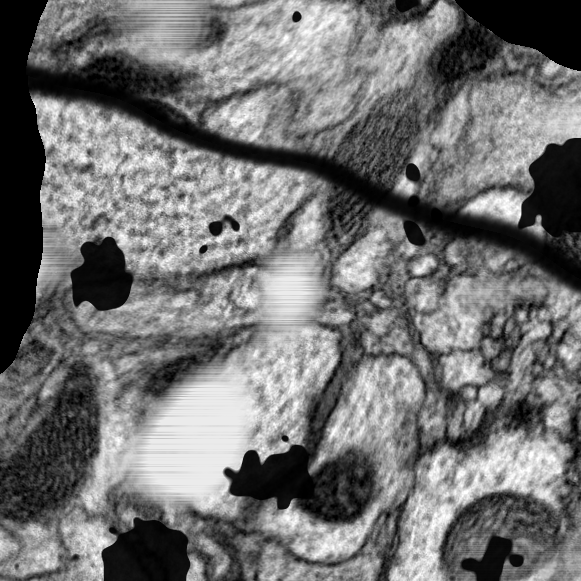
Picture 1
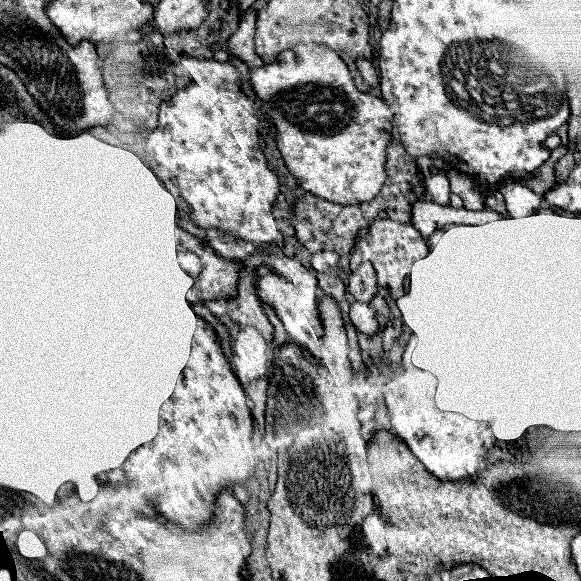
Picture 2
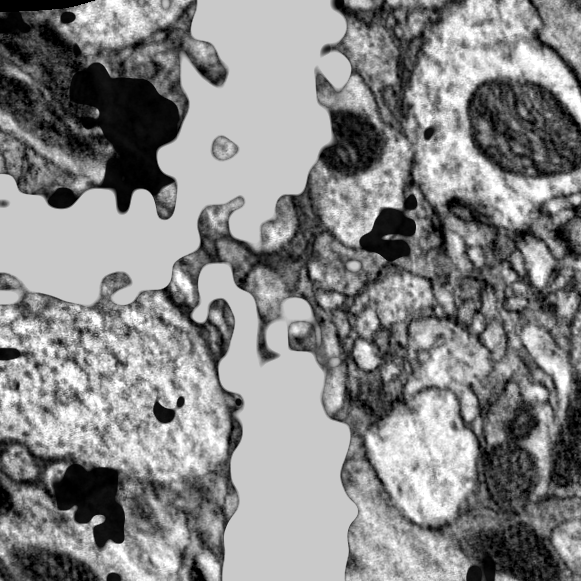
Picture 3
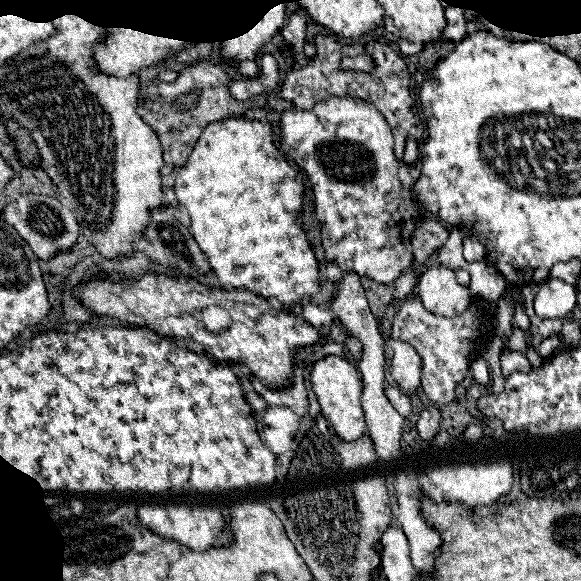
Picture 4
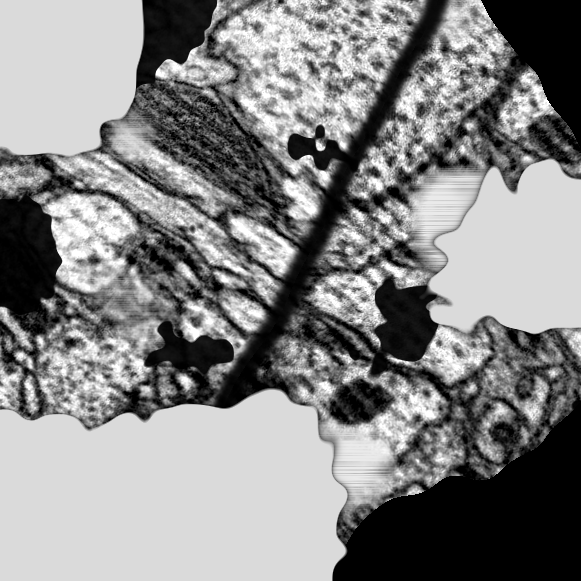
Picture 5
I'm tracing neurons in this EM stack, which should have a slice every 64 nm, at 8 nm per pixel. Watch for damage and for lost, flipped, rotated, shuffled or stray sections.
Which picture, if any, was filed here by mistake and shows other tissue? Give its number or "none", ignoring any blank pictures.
none

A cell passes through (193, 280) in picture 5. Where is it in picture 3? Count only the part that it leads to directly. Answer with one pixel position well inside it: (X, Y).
(392, 367)

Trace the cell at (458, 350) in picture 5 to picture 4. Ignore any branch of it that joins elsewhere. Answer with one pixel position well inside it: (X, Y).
(246, 204)

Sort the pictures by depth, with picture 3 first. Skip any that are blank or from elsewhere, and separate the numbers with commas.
3, 2, 1, 4, 5

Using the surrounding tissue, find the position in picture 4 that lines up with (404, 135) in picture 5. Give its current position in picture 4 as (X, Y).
(134, 366)

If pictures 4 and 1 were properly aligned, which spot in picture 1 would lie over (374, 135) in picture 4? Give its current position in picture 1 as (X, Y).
(357, 529)

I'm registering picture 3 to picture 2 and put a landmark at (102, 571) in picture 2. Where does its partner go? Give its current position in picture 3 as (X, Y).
(64, 573)

